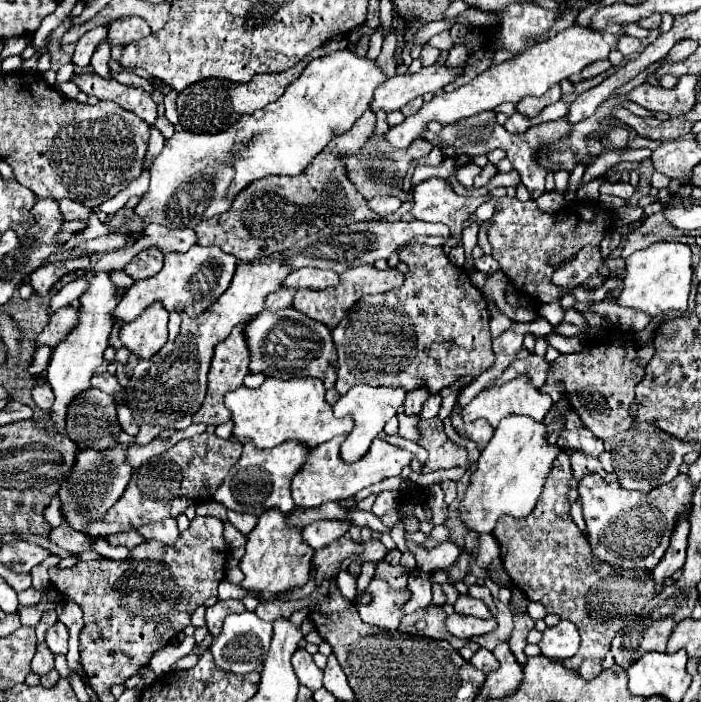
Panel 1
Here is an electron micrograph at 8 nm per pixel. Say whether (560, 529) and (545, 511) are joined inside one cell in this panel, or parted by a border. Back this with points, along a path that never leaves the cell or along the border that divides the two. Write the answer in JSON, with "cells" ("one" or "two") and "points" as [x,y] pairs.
{"cells":"one","points":[[552,522]]}

